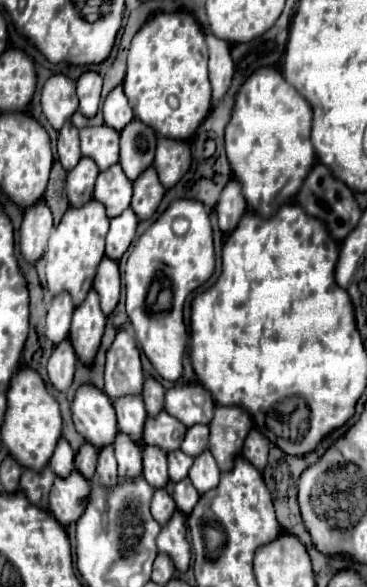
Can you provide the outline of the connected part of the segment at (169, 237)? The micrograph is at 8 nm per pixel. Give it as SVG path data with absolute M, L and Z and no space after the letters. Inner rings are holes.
M178 199L154 221L146 233L136 241L126 263L126 313L134 327L134 335L152 367L166 381L178 381L182 377L182 357L188 343L188 331L184 323L184 303L188 295L204 285L216 269L216 255L212 245L212 227L208 209L200 201ZM186 217L190 229L178 237L172 233L172 221Z

